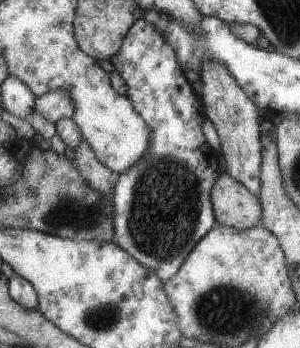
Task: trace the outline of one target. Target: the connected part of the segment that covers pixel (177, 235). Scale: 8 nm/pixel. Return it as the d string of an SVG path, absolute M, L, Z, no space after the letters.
M140 17L130 27L121 49L109 61L127 86L126 98L150 127L152 139L148 153L129 170L119 174L112 188L115 208L113 243L125 250L135 262L153 271L162 282L167 282L178 273L198 242L217 224L213 204L210 203L210 191L217 181L217 154L207 146L201 134L203 106L183 76L174 48L146 19Z

